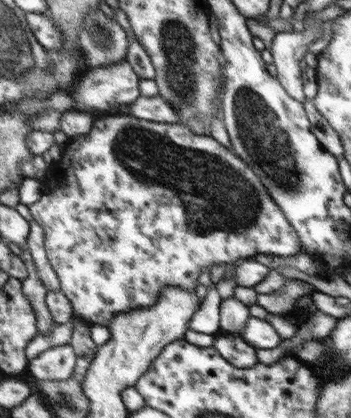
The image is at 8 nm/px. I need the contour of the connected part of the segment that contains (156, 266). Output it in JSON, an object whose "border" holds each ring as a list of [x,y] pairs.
{"border":[[[120,112],[117,115],[111,115],[105,117],[103,120],[98,119],[94,116],[94,120],[90,130],[86,135],[78,135],[73,138],[69,138],[67,144],[64,146],[61,151],[60,162],[58,162],[58,170],[60,170],[60,174],[62,176],[62,180],[52,182],[52,186],[50,185],[50,178],[48,178],[48,170],[46,170],[46,177],[41,184],[41,196],[37,202],[29,204],[28,210],[32,216],[32,221],[37,223],[42,231],[44,231],[43,245],[45,250],[45,255],[49,265],[52,267],[52,270],[55,272],[57,279],[59,280],[60,292],[65,296],[66,300],[68,300],[71,306],[71,312],[74,317],[78,317],[80,320],[85,322],[86,324],[101,324],[102,326],[107,326],[109,322],[111,322],[111,318],[118,313],[128,313],[128,311],[132,311],[132,309],[144,309],[144,307],[152,307],[154,303],[156,303],[156,299],[158,299],[158,295],[160,295],[161,288],[163,286],[177,286],[182,290],[195,290],[196,285],[198,283],[198,274],[200,272],[208,272],[212,264],[222,265],[224,267],[230,267],[230,265],[238,258],[252,258],[255,254],[270,254],[274,256],[294,256],[294,254],[298,254],[298,252],[303,252],[300,246],[300,240],[296,237],[296,232],[292,230],[291,224],[288,223],[288,220],[283,215],[283,212],[280,211],[278,204],[276,204],[275,200],[272,200],[271,196],[268,195],[266,189],[264,189],[263,184],[259,180],[259,176],[256,176],[255,172],[248,167],[247,163],[244,163],[242,159],[239,158],[238,155],[235,155],[231,149],[226,149],[220,145],[215,139],[212,139],[210,135],[196,135],[188,129],[186,124],[178,123],[161,123],[156,121],[149,121],[140,118],[136,118],[134,116],[130,116],[123,112]]]}

